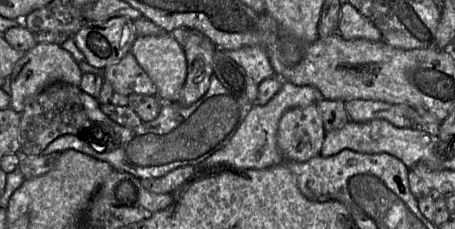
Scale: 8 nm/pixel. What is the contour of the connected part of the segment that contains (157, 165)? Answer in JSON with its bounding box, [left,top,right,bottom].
[41,73,254,179]

